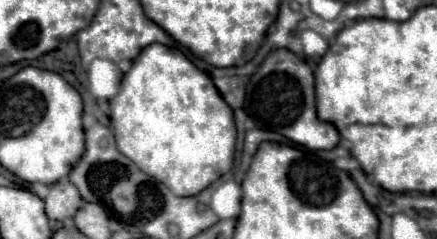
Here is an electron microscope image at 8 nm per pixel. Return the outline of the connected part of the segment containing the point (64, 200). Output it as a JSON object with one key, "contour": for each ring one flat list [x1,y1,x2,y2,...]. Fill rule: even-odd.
{"contour":[[64,178,50,186,50,194,46,196,44,204,46,204,48,218,66,220,66,218,72,218,76,214,76,210,82,206,82,198,80,198,76,186,72,186,72,182,68,182,68,178]]}

